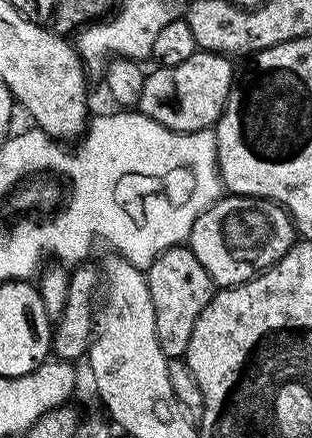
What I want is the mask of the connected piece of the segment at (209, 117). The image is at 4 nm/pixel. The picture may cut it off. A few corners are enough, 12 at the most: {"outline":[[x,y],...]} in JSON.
{"outline":[[199,49],[146,74],[136,103],[181,134],[217,126],[236,81]]}

